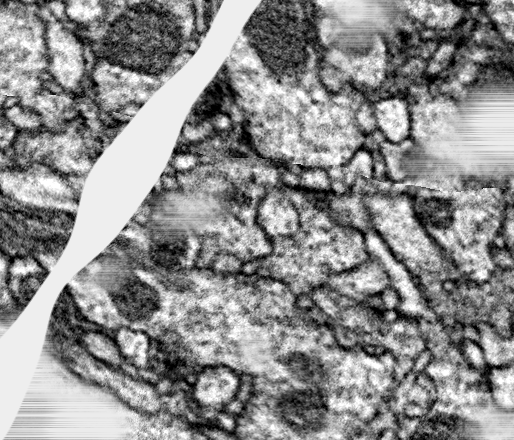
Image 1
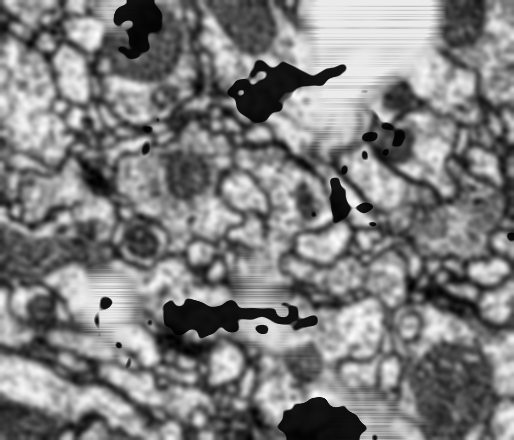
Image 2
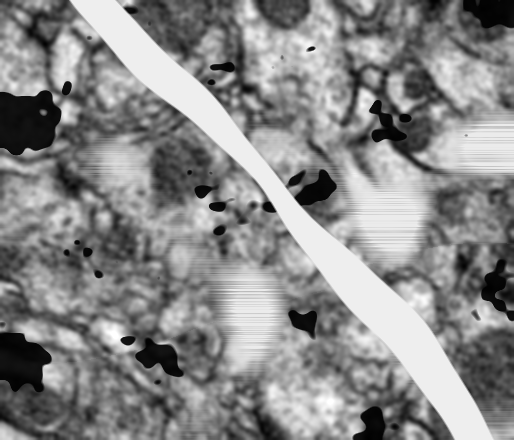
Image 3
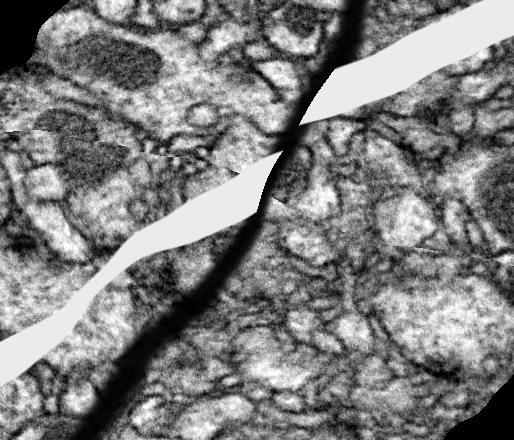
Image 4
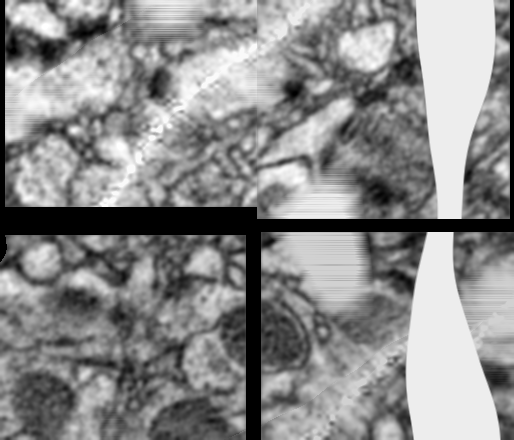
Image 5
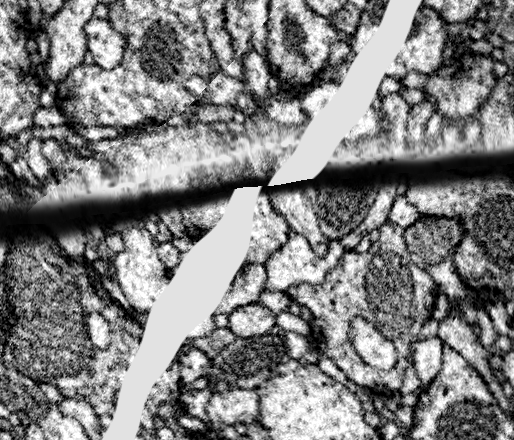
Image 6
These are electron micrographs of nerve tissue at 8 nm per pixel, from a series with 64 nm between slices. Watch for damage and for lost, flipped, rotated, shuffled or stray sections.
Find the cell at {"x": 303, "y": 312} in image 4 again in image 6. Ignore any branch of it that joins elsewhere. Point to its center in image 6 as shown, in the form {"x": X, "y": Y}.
{"x": 168, "y": 253}

